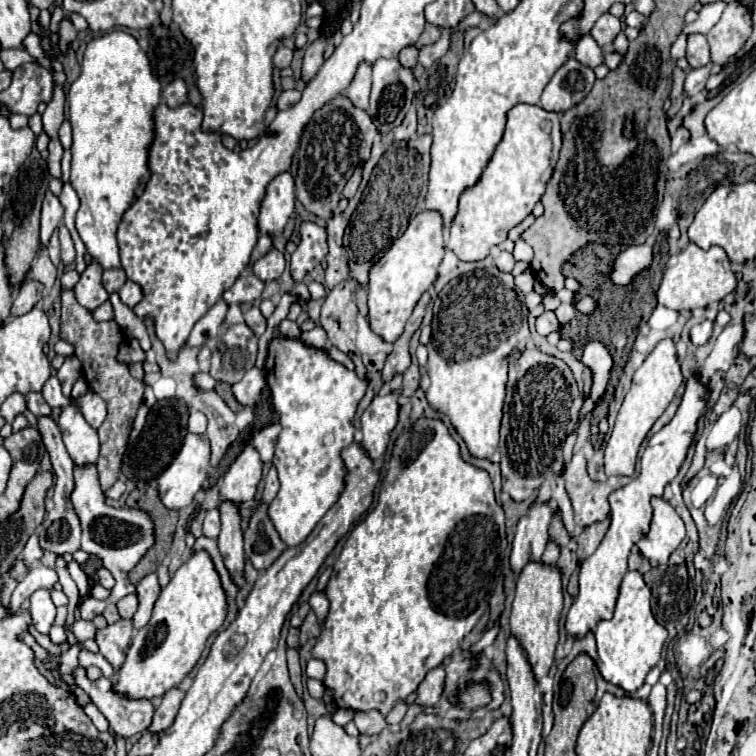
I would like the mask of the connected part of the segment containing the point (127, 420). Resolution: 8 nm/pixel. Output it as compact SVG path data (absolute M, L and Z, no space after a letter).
M72 290L62 292L62 338L76 344L76 356L82 362L82 370L86 376L86 382L90 390L94 390L98 396L104 398L108 404L108 416L104 424L98 428L100 436L100 458L98 458L98 476L100 476L100 488L106 492L112 488L112 484L118 480L122 456L126 452L128 434L132 430L134 416L144 400L144 382L134 378L126 364L116 360L118 344L122 342L122 328L116 328L116 322L96 322L84 306L78 304Z

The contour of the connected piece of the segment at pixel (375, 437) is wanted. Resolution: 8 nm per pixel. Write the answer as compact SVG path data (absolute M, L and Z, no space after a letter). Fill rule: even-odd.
M400 390L388 392L386 396L376 394L372 404L362 414L362 432L364 432L362 446L374 458L376 466L378 466L378 462L382 462L382 456L390 442L390 434L392 434L394 426L398 424L400 394L402 394Z

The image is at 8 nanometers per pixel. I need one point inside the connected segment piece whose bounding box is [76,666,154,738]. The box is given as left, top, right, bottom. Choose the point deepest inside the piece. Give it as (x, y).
(126, 717)

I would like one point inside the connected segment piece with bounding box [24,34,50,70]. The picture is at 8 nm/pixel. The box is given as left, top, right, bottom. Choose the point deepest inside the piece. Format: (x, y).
(32, 43)

